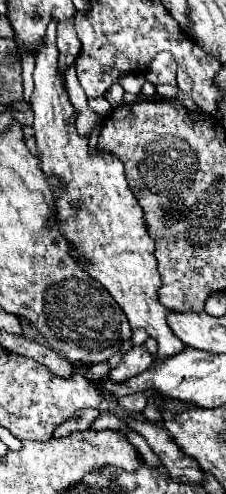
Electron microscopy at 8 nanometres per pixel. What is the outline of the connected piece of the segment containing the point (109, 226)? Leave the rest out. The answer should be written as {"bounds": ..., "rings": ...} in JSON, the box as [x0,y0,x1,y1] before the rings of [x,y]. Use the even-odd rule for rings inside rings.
{"bounds":[31,20,185,359],"rings":[[[52,20],[47,26],[45,45],[39,47],[35,55],[35,91],[31,97],[31,109],[35,113],[33,129],[37,139],[37,159],[41,171],[47,179],[57,177],[65,189],[53,189],[57,197],[57,219],[59,229],[67,235],[69,241],[75,243],[75,255],[91,259],[85,265],[85,271],[97,279],[117,301],[123,313],[129,319],[133,329],[145,329],[149,337],[157,339],[159,351],[157,357],[165,359],[185,349],[185,345],[173,335],[167,327],[169,309],[159,305],[157,289],[159,289],[159,273],[153,257],[155,243],[147,235],[143,223],[143,211],[131,193],[123,163],[109,153],[97,151],[95,157],[89,155],[87,139],[79,137],[75,129],[77,111],[69,101],[69,95],[63,87],[63,77],[57,71],[59,51],[56,45],[57,21]],[[71,201],[77,201],[77,207],[71,207]]]}

